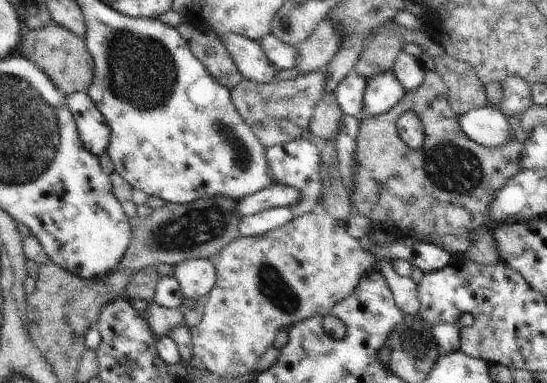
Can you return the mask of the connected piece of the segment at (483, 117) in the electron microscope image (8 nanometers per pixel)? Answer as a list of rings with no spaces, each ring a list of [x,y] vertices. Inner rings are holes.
[[[488,103],[457,117],[459,127],[468,138],[485,147],[499,147],[511,141],[511,125],[499,108]]]

